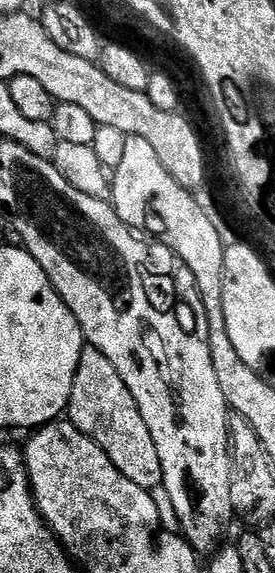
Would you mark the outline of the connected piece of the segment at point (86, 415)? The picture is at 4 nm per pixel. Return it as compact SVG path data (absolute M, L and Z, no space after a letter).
M84 345L65 414L81 433L103 449L109 460L113 460L121 476L133 480L133 484L142 490L155 492L162 487L163 473L157 444L153 444L153 436L149 436L149 428L145 428L145 419L141 417L141 408L137 408L137 400L133 400L133 392L125 388L125 380L121 380L105 352Z

